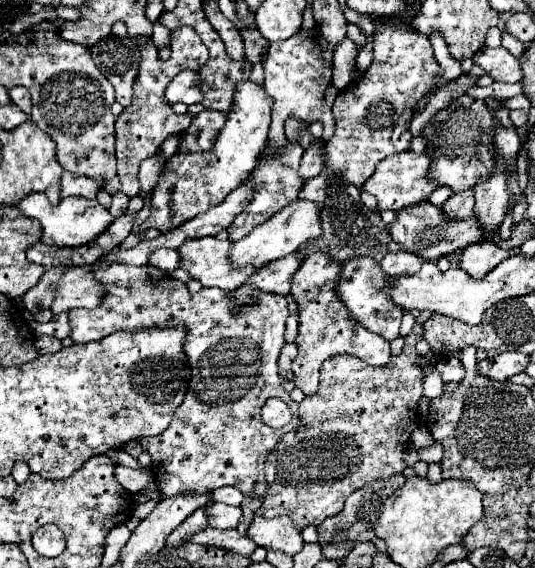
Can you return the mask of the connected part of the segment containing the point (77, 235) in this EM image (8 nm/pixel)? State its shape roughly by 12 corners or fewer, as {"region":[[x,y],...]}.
{"region":[[31,193],[17,207],[37,219],[41,243],[87,245],[113,223],[93,199],[51,205]]}

